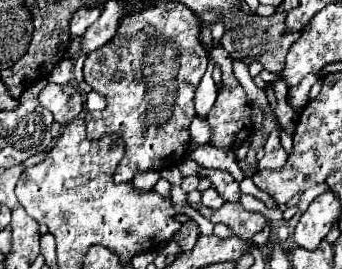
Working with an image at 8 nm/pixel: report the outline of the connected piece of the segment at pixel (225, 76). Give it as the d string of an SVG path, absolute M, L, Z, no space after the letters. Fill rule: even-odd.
M213 46L209 54L215 64L221 66L221 86L217 92L217 102L207 116L207 122L211 126L209 144L215 148L231 148L237 138L237 132L249 128L251 104L245 96L245 90L233 76L233 58L221 46Z

